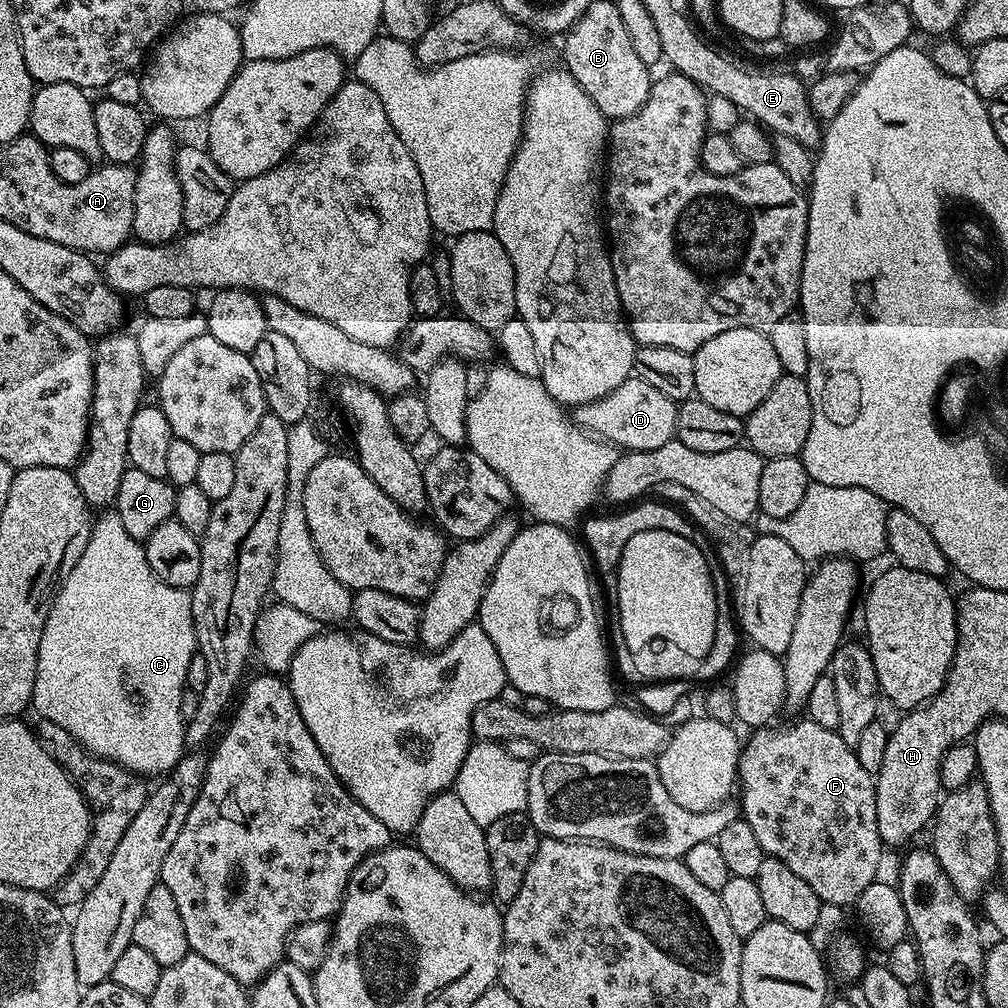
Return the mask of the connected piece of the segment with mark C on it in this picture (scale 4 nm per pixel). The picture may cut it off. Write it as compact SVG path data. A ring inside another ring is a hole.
M104 510L95 517L90 534L90 542L86 542L86 550L82 550L82 558L74 562L67 569L66 575L59 581L56 596L48 611L48 617L42 630L42 642L38 646L38 670L34 678L34 694L31 707L36 708L36 716L58 722L62 730L70 730L74 738L87 752L93 752L104 760L112 760L131 772L145 778L159 777L172 771L174 765L185 755L186 741L184 730L186 722L182 718L182 694L188 682L190 658L198 655L196 647L196 627L192 617L192 594L187 588L170 586L154 574L150 562L144 553L143 543L129 534L126 526L122 526L122 518L114 510Z

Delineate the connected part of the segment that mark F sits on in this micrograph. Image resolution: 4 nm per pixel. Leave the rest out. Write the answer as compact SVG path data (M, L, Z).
M801 718L797 724L788 724L785 728L776 728L777 726L765 726L757 728L751 733L752 737L746 740L740 754L740 767L738 769L738 808L742 813L742 818L750 822L754 834L758 838L758 843L762 845L765 856L773 856L775 860L781 860L825 905L828 904L848 904L855 905L856 899L872 883L878 880L876 871L880 868L880 851L882 845L880 835L878 834L878 822L876 821L876 782L873 773L862 770L862 764L858 762L853 745L842 742L840 733L834 728L818 726L818 722L807 718Z

